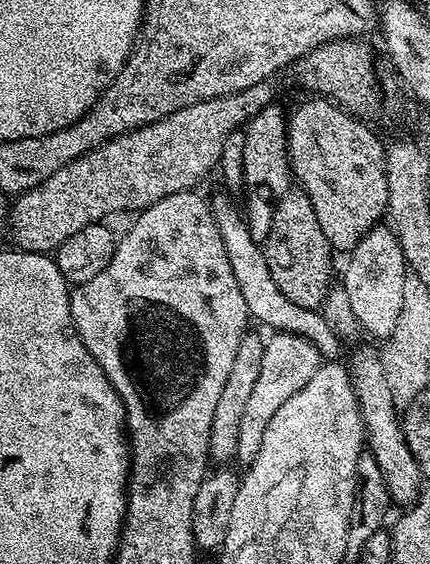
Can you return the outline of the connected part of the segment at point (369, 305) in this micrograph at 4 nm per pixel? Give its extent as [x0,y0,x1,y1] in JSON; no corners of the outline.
[340,225,408,341]

